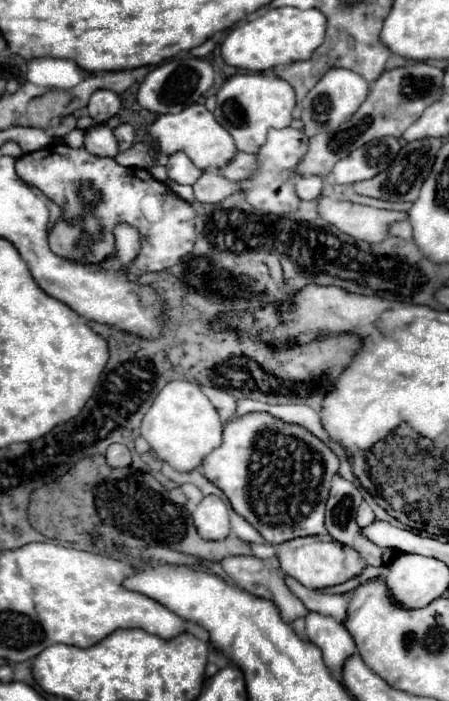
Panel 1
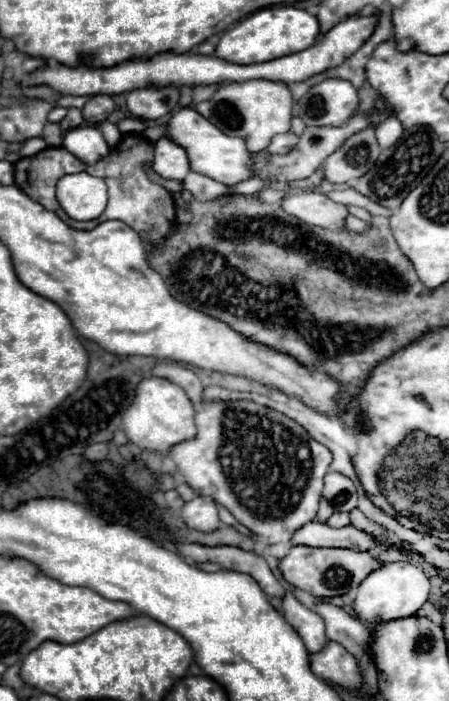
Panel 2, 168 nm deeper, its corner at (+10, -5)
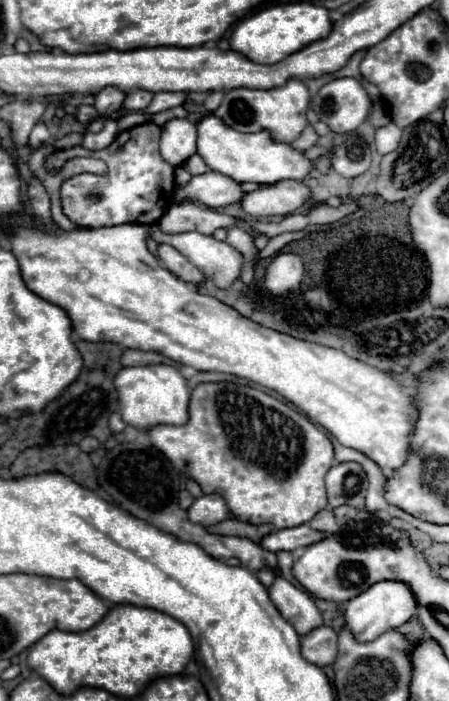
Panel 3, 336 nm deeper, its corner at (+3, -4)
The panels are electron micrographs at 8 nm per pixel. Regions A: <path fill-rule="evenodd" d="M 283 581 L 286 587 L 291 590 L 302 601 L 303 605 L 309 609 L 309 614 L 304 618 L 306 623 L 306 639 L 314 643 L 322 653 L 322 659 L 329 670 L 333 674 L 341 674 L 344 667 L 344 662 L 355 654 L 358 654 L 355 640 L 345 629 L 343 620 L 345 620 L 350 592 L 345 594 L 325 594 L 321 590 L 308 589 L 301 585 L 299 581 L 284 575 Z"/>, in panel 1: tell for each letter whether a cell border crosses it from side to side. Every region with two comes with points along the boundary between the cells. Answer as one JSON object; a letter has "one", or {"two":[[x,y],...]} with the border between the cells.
{"A":{"two":[[309,612],[313,610],[332,616],[342,622]]}}

